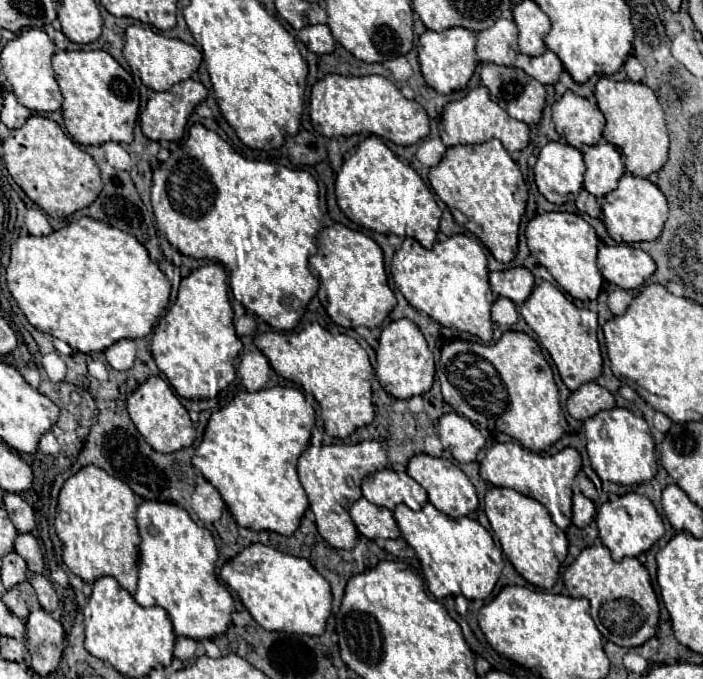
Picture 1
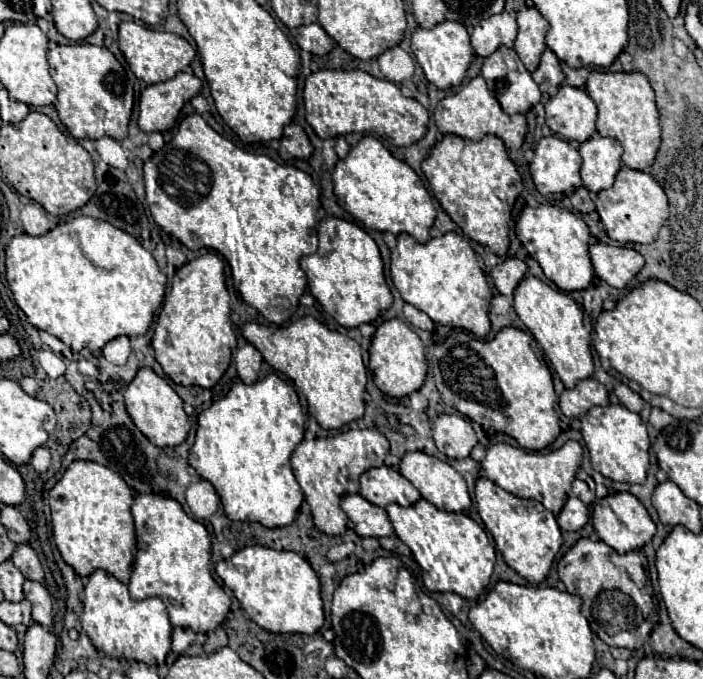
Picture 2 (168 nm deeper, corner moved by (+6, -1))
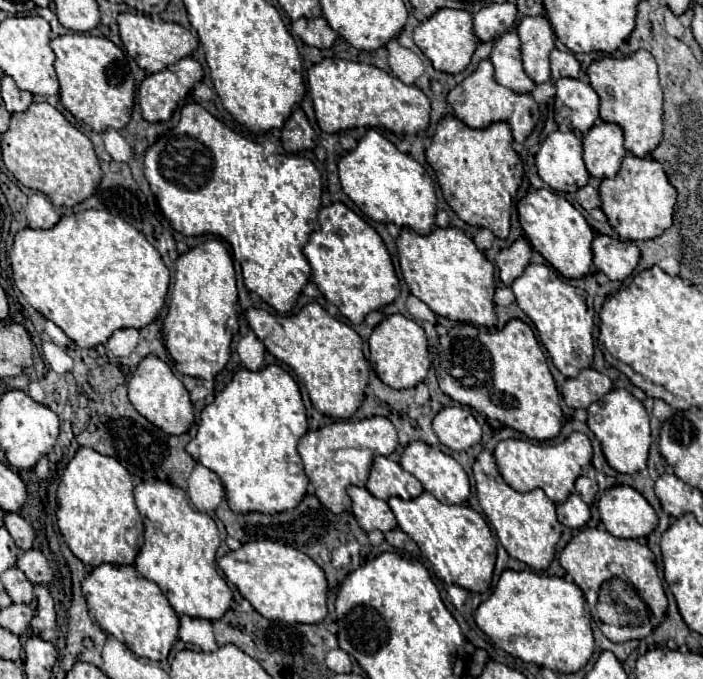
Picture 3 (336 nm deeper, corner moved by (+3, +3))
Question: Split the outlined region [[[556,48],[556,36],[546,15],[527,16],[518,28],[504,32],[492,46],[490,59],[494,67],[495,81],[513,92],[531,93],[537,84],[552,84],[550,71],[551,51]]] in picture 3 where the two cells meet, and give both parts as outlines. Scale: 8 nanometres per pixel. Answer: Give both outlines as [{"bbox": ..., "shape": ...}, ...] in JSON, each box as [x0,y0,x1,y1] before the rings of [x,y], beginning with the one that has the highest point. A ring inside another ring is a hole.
[{"bbox":[515,15,556,84],"shape":[[[546,15],[527,16],[515,29],[520,39],[520,52],[525,73],[535,84],[552,84],[551,51],[556,48],[556,36]]]},{"bbox":[490,31,535,93],"shape":[[[517,31],[504,32],[494,41],[490,59],[494,67],[495,81],[501,86],[520,93],[531,93],[535,89],[535,82],[527,76],[522,64]]]}]

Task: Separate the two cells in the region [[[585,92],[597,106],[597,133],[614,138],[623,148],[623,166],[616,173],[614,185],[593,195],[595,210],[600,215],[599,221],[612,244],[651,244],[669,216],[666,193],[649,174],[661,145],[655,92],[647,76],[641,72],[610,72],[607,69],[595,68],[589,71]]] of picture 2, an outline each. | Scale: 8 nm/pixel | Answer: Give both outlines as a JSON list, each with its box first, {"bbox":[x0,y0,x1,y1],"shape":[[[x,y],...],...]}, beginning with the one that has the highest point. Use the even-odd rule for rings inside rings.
[{"bbox":[585,68,661,173],"shape":[[[592,68],[585,84],[585,92],[597,106],[597,133],[614,138],[622,146],[623,166],[649,173],[661,145],[661,129],[655,92],[647,76],[636,71],[610,72],[607,69]]]},{"bbox":[593,166,669,244],"shape":[[[625,166],[616,173],[613,186],[593,196],[595,210],[600,215],[599,221],[612,244],[651,244],[656,240],[660,227],[669,216],[668,198],[658,181],[649,173]]]}]

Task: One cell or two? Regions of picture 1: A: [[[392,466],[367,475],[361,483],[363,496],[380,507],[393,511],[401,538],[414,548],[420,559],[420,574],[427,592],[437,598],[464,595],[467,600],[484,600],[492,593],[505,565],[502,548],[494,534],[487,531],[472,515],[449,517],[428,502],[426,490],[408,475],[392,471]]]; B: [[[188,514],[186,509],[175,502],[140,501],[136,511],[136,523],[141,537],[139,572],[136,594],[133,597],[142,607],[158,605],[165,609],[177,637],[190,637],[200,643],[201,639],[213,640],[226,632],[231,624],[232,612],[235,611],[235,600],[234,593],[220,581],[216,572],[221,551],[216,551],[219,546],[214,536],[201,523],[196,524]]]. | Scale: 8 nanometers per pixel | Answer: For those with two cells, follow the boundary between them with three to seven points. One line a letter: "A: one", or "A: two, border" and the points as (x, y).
A: two, border (428, 503), (426, 502), (418, 510), (413, 510), (406, 504), (399, 503), (392, 510)
B: one

